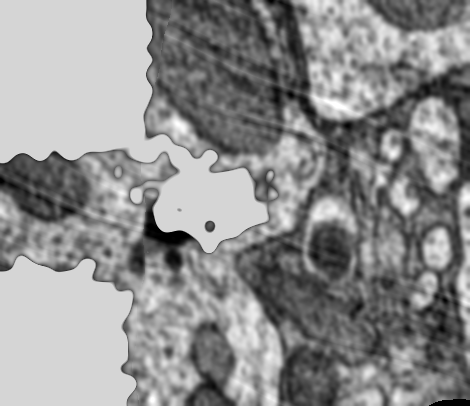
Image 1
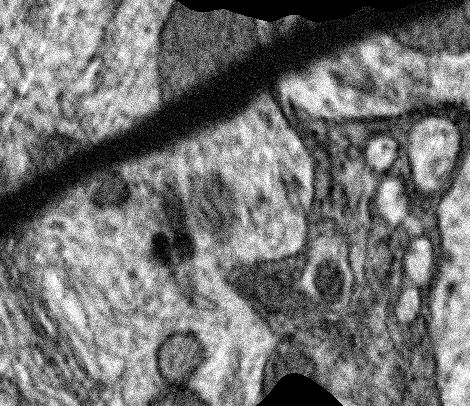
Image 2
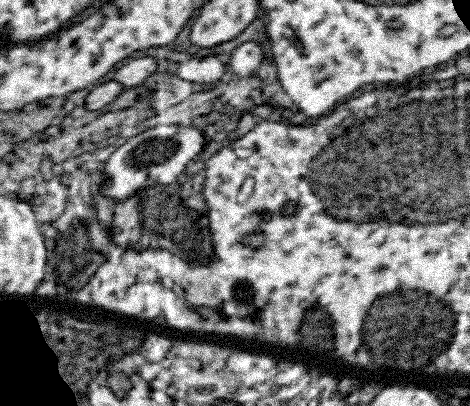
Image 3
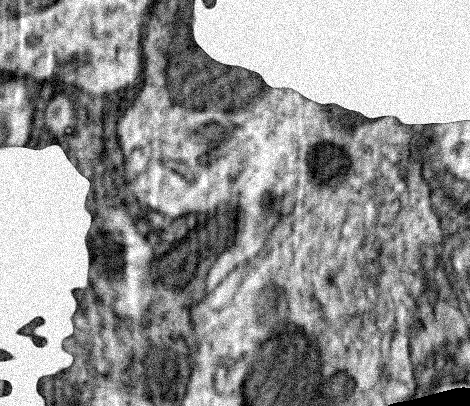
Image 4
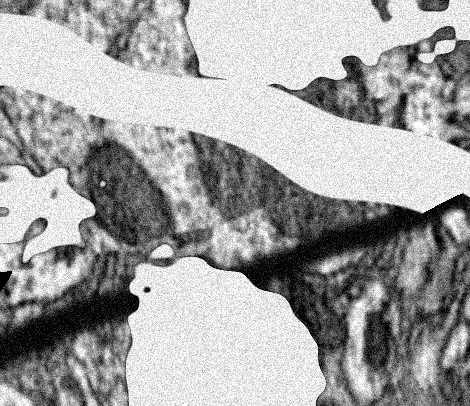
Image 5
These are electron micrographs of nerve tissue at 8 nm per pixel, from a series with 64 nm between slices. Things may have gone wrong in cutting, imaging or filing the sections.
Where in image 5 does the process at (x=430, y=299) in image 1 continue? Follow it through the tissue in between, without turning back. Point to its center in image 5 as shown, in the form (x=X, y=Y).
(x=459, y=340)

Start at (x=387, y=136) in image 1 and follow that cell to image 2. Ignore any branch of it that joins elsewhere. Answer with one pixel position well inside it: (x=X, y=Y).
(x=382, y=152)

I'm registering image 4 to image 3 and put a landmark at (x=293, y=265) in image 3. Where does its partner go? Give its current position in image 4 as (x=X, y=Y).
(x=270, y=151)

